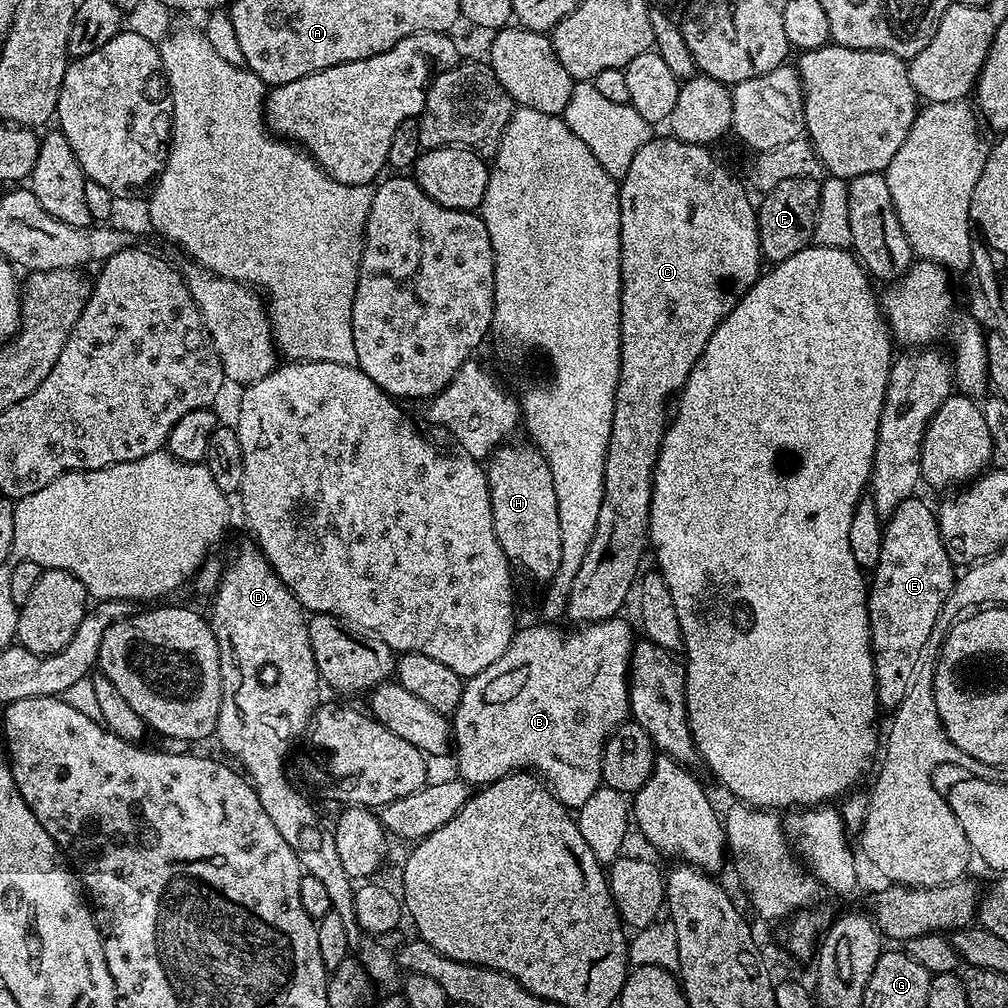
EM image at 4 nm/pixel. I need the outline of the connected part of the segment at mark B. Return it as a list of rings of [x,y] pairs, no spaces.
[[[621,618],[611,620],[598,620],[585,623],[583,626],[576,626],[573,632],[564,632],[560,626],[550,624],[533,623],[533,628],[524,628],[513,635],[510,646],[506,646],[506,654],[498,658],[498,662],[490,662],[486,670],[482,670],[476,676],[467,677],[464,693],[460,699],[460,704],[450,717],[450,736],[454,741],[454,756],[456,752],[456,768],[459,779],[464,780],[469,786],[483,786],[493,784],[495,780],[501,780],[504,776],[509,776],[512,772],[527,770],[540,777],[547,784],[553,794],[562,802],[564,807],[575,810],[594,794],[602,786],[600,775],[602,774],[602,754],[604,744],[608,740],[610,733],[629,719],[628,711],[628,674],[632,663],[632,649],[634,647],[634,635],[632,628]]]

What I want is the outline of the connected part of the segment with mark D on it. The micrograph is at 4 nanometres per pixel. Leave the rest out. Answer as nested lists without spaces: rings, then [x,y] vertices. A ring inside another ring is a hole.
[[[247,543],[237,546],[228,564],[226,560],[220,584],[211,597],[210,623],[218,642],[222,678],[222,702],[214,736],[246,773],[258,794],[258,802],[262,802],[262,810],[274,822],[278,834],[286,838],[286,846],[294,850],[301,869],[324,883],[332,911],[342,918],[348,947],[356,950],[362,937],[358,914],[354,914],[356,888],[342,867],[342,858],[338,858],[334,831],[324,825],[315,806],[308,804],[307,798],[292,785],[284,769],[296,739],[307,733],[312,715],[322,703],[322,681],[310,646],[308,616],[282,578],[278,578],[263,550],[255,543]],[[264,668],[276,671],[272,684],[260,681]]]

